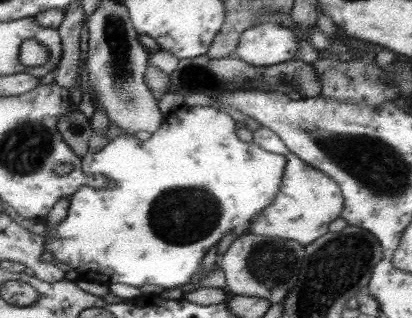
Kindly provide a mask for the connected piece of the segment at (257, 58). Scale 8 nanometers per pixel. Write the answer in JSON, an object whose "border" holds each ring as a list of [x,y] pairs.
{"border":[[[258,23],[240,36],[234,57],[255,66],[269,66],[294,60],[298,38],[286,26]]]}

